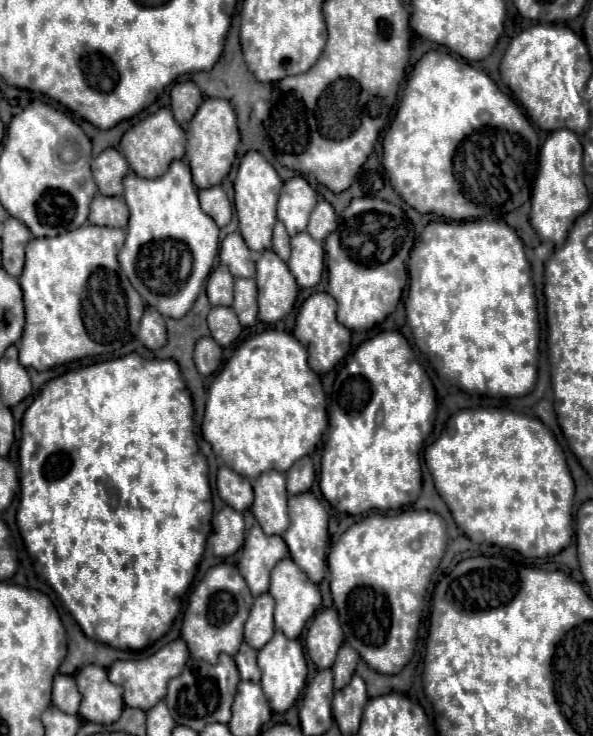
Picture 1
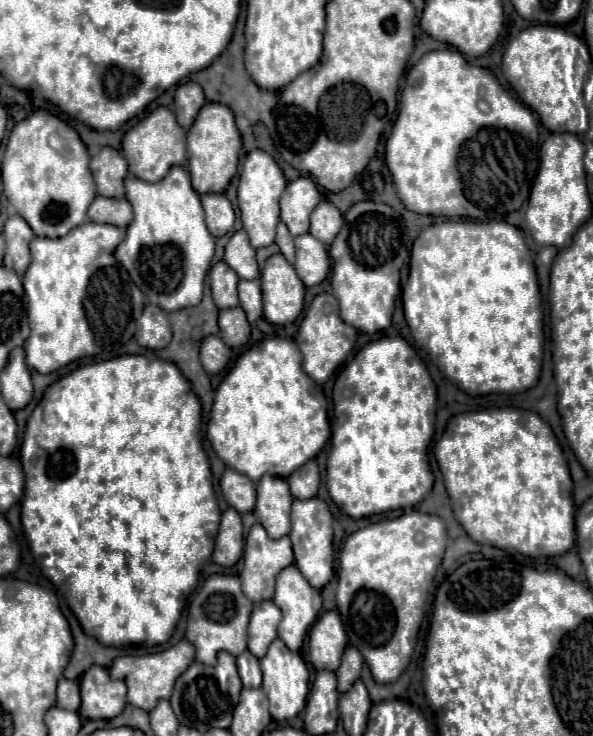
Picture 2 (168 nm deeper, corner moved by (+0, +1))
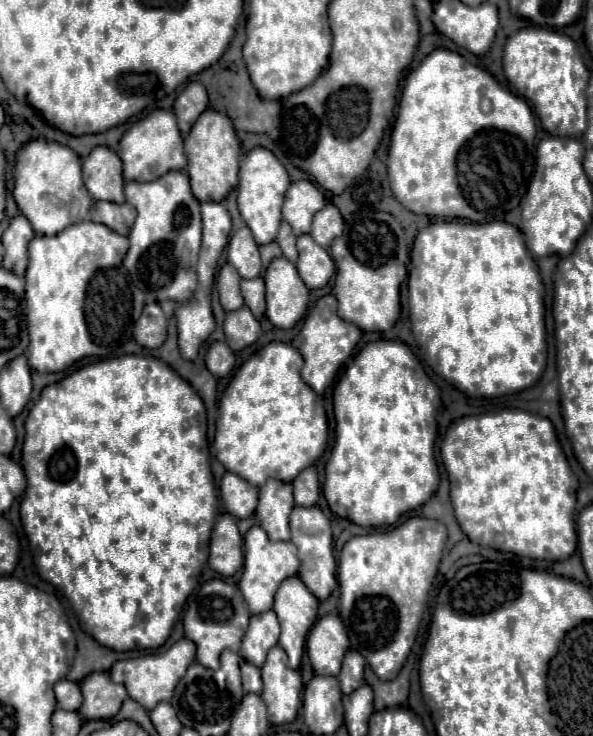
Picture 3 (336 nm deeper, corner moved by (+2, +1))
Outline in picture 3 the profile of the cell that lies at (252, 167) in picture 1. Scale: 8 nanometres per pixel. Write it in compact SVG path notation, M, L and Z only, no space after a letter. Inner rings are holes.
M255 147L245 155L241 169L239 169L237 205L239 205L241 217L247 223L247 227L251 229L257 245L271 243L277 237L279 223L281 223L281 205L283 205L287 187L289 187L289 175L269 149Z

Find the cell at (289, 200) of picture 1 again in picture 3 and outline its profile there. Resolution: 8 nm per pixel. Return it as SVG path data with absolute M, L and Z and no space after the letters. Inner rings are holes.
M295 181L285 193L283 219L291 225L295 235L309 233L311 219L323 205L325 197L311 181Z

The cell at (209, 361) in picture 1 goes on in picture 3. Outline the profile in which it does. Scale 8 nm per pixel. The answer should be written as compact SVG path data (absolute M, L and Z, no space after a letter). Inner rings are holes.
M215 341L209 345L205 353L205 365L215 377L225 377L235 365L235 355L223 341Z

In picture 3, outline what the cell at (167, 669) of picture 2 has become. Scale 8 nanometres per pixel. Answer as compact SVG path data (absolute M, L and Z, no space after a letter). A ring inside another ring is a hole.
M179 639L175 645L171 645L167 651L163 651L159 655L145 655L145 657L137 657L137 659L117 661L109 673L115 683L125 685L131 699L135 699L147 711L151 711L157 703L171 699L175 683L185 675L189 663L193 663L193 661L195 661L195 643L191 643L189 639Z

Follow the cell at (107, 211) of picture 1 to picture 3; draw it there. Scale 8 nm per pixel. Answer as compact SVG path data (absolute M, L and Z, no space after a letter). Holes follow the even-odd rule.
M95 201L91 207L91 221L111 227L119 235L127 235L135 221L135 209L129 203L119 205L111 201Z

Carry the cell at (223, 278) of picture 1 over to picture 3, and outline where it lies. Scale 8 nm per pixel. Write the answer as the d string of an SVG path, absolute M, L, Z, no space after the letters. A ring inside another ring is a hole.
M225 263L219 269L217 291L219 291L219 301L221 301L225 311L235 311L235 309L243 307L243 297L241 297L241 291L239 291L239 281L241 281L239 273L229 263Z

